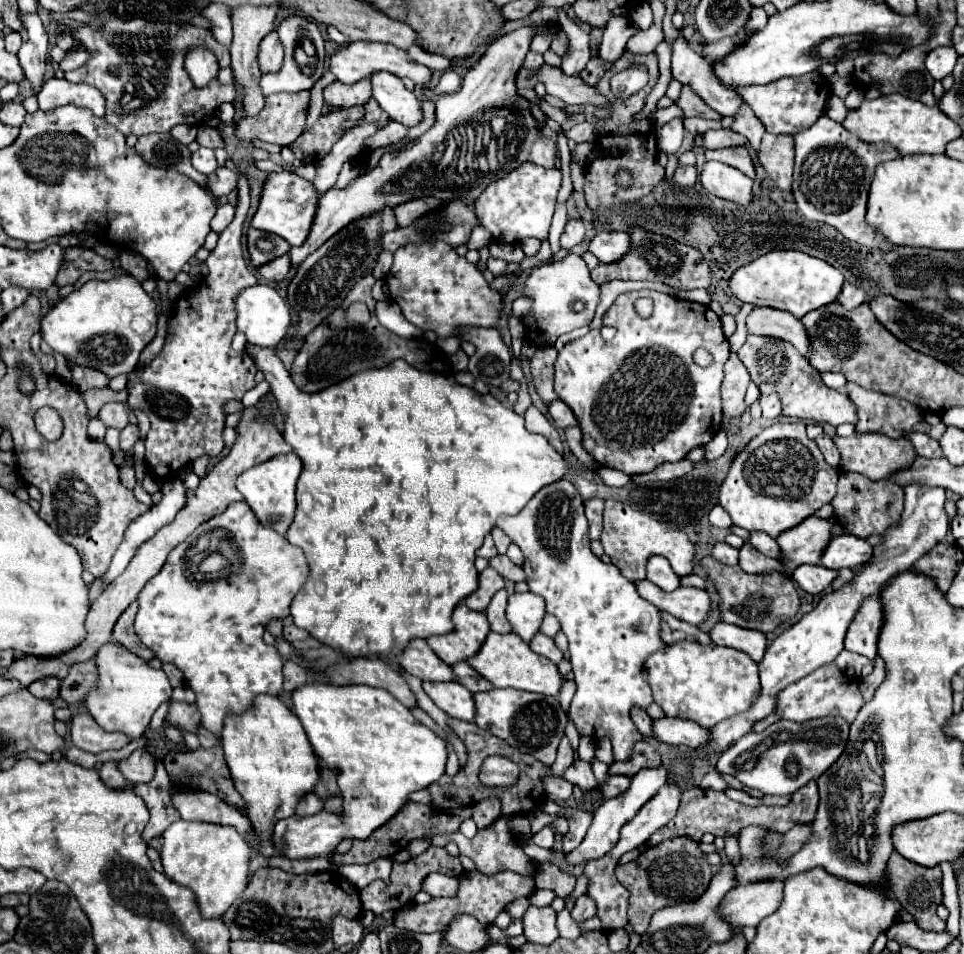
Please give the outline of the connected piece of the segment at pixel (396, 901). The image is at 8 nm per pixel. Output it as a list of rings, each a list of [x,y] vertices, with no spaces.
[[[430,847],[428,851],[424,851],[422,855],[410,859],[410,861],[404,861],[404,863],[394,861],[394,867],[392,867],[392,873],[390,873],[390,883],[376,880],[372,885],[362,889],[362,893],[360,893],[362,907],[374,911],[376,915],[380,915],[382,911],[398,911],[398,909],[406,907],[412,901],[412,897],[420,891],[420,883],[422,883],[422,879],[428,873],[438,871],[438,873],[444,873],[444,875],[450,875],[450,877],[460,877],[464,873],[464,869],[460,865],[460,859],[458,857],[450,857],[450,863],[448,863],[448,857],[450,855],[446,853],[444,847]]]

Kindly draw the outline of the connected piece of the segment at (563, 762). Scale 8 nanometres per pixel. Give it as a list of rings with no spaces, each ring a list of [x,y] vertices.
[[[564,736],[558,747],[558,757],[556,757],[554,765],[552,765],[554,775],[562,775],[564,769],[566,769],[572,761],[574,761],[574,749],[572,749],[568,738]]]

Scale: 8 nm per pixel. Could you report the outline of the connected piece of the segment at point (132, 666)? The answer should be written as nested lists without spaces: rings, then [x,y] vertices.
[[[106,643],[98,651],[98,687],[90,691],[86,697],[86,707],[90,715],[102,723],[106,731],[122,731],[130,735],[130,739],[142,737],[148,727],[154,711],[172,697],[172,687],[164,671],[156,671],[146,665],[144,659],[128,651],[118,643]]]

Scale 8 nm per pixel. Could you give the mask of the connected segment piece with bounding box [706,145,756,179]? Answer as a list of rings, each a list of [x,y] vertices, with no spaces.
[[[738,145],[738,147],[726,147],[726,149],[716,149],[716,151],[706,151],[706,159],[714,159],[714,161],[720,161],[720,163],[726,163],[738,171],[742,171],[744,175],[752,177],[754,179],[754,165],[752,165],[752,159],[750,159],[750,153],[744,145]]]

